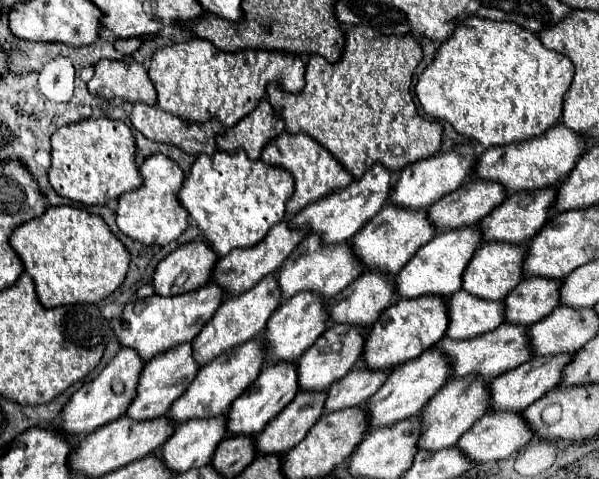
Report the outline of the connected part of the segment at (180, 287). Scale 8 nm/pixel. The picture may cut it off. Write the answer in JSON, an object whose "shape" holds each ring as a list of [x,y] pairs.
{"shape":[[[193,240],[193,242],[181,244],[157,266],[153,274],[155,292],[161,296],[171,296],[171,294],[185,294],[201,288],[203,284],[209,282],[209,270],[213,270],[213,262],[217,262],[217,254],[213,254],[209,246],[205,246],[205,240]]]}

